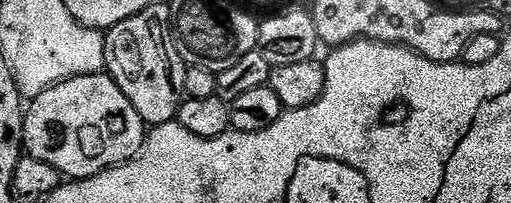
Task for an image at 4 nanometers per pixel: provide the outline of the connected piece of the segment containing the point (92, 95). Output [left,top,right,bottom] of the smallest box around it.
[24,73,147,181]

